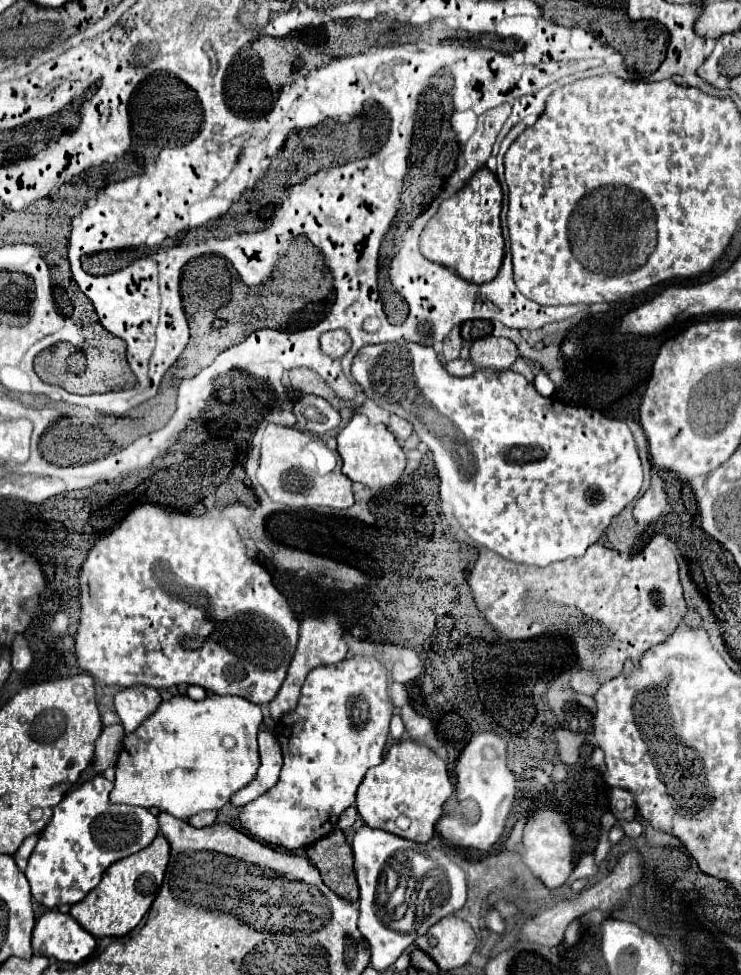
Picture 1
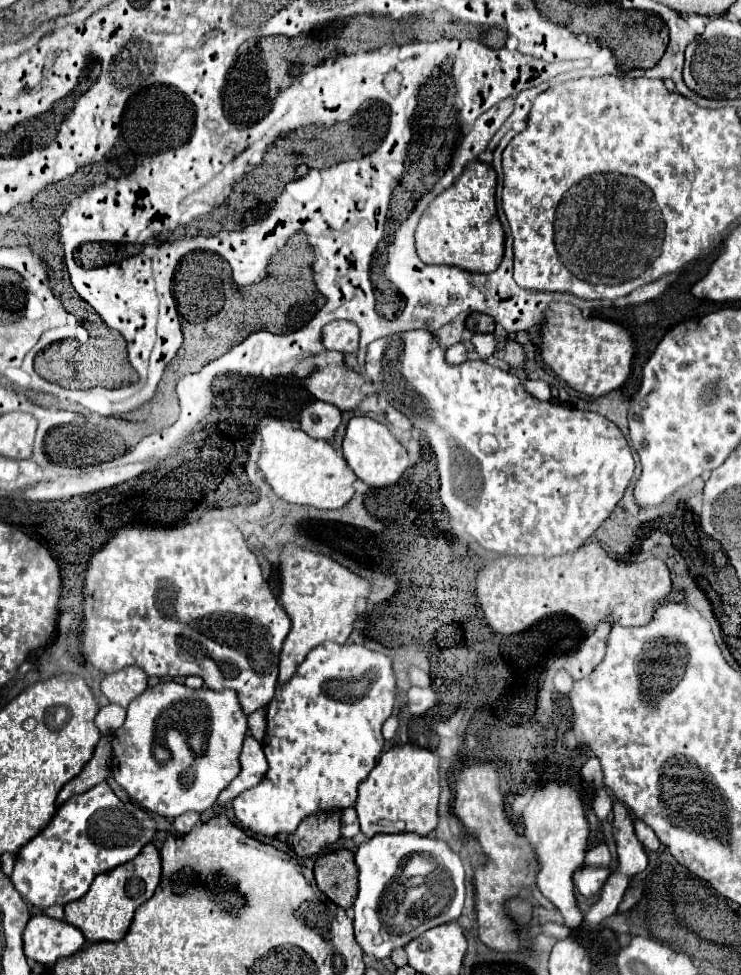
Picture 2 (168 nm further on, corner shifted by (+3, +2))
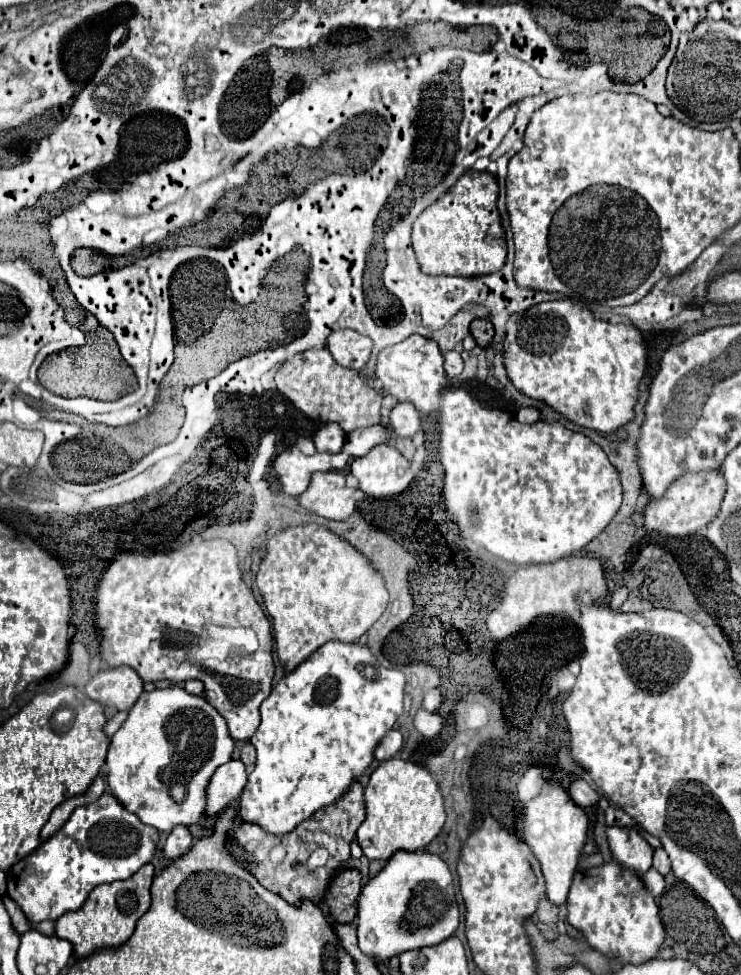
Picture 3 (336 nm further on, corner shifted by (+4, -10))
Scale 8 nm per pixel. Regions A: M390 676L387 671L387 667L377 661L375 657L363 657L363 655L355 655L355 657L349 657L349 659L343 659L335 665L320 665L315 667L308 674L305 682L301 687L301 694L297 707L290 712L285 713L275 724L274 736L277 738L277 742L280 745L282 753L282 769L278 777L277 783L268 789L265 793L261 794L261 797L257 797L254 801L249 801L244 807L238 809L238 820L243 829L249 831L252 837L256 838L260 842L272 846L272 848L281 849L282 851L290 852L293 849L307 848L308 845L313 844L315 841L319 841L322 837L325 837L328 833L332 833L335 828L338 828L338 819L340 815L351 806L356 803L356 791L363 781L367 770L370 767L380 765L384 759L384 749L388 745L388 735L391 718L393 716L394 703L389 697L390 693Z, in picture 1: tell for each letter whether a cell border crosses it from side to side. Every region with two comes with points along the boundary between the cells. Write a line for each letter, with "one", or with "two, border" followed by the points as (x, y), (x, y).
A: one

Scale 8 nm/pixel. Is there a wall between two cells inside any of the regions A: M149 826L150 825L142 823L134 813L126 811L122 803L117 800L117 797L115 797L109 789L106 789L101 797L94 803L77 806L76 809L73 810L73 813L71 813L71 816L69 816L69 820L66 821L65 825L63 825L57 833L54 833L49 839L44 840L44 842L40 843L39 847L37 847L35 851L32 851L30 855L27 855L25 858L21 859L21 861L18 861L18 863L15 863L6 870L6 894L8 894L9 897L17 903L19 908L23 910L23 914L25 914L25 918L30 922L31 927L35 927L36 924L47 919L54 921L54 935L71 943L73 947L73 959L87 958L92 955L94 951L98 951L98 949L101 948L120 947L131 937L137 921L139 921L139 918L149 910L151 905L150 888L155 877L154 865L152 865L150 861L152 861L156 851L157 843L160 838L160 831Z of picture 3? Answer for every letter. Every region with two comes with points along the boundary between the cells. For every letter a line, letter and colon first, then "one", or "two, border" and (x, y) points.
A: two, border (149, 862), (143, 864), (129, 878), (98, 885), (75, 910), (67, 910), (54, 921)

